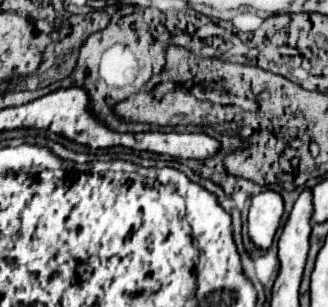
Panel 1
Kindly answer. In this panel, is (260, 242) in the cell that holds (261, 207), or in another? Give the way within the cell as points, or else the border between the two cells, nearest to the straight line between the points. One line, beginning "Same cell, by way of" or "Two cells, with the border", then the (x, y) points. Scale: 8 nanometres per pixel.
Same cell, by way of (267, 223)

